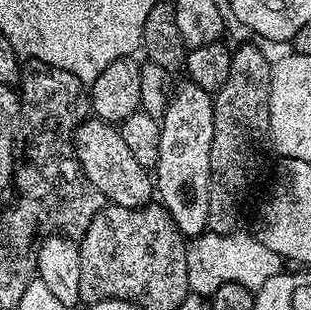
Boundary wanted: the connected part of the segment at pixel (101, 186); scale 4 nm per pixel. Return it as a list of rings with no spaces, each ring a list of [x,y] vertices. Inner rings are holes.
[[[87,118],[79,124],[74,132],[74,152],[78,155],[80,166],[111,204],[128,206],[129,208],[144,208],[151,203],[156,192],[156,184],[151,173],[128,150],[124,143],[121,127],[109,124],[97,118]]]

